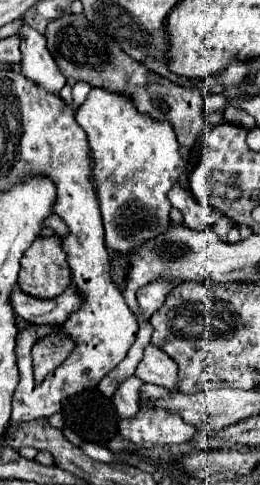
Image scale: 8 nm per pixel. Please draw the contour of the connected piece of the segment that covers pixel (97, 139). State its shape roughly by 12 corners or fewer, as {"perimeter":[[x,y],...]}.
{"perimeter":[[93,88],[91,148],[105,244],[131,256],[173,224],[187,170],[175,130]]}

